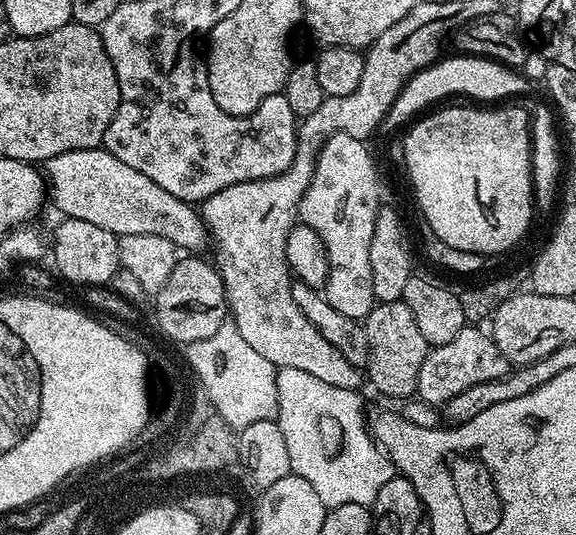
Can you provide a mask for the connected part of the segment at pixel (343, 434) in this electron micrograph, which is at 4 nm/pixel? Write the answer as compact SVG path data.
M281 369L276 374L276 412L274 419L280 424L282 436L286 439L286 448L290 454L290 467L302 479L314 487L318 499L328 510L342 507L342 503L358 503L372 506L386 483L394 475L394 466L384 450L372 440L366 424L366 413L363 413L364 401L355 389L330 387L314 375L297 369Z

